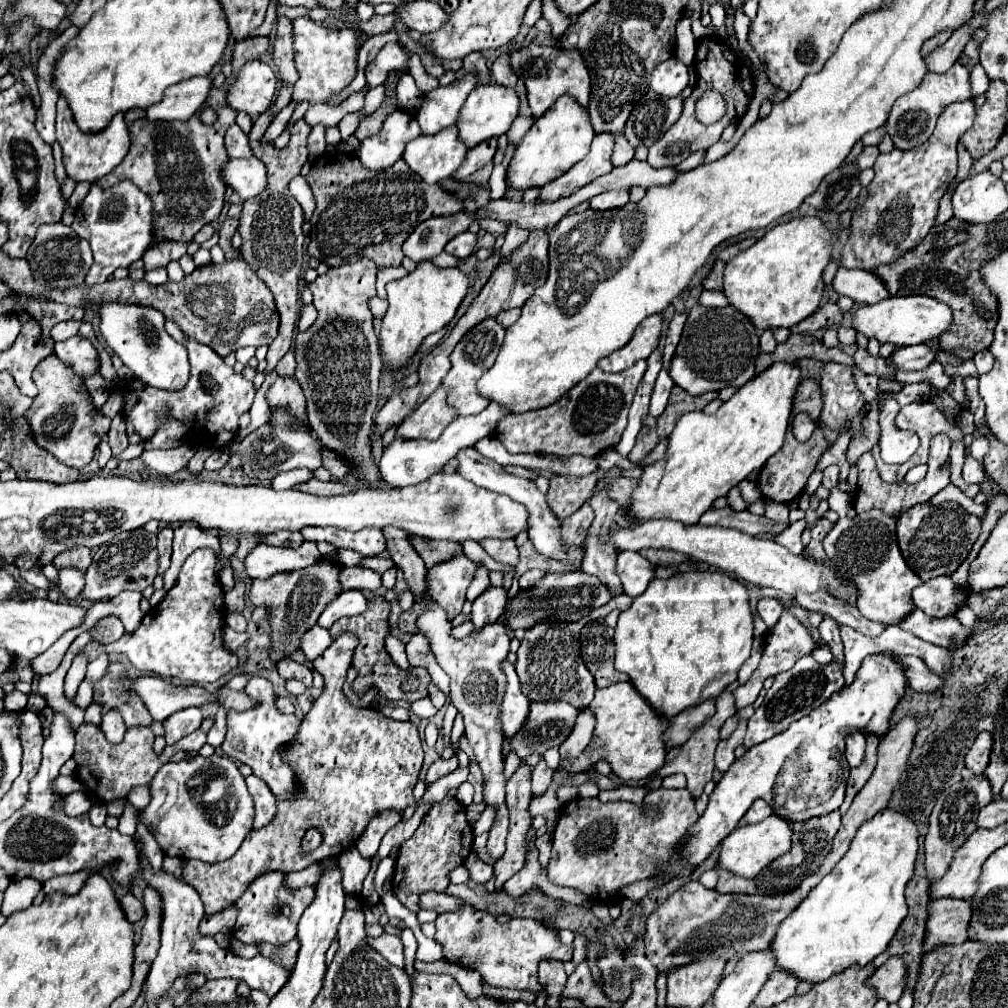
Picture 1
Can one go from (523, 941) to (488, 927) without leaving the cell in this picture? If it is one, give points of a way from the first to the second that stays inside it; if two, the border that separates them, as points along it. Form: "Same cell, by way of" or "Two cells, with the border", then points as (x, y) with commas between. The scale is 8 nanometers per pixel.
Same cell, by way of (504, 941)

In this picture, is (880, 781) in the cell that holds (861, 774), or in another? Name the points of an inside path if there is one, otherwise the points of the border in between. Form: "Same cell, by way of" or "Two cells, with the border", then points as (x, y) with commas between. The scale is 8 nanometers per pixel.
Two cells, with the border (842, 815), (847, 813), (855, 796), (863, 789), (863, 786), (873, 775), (873, 770), (878, 760), (878, 743), (880, 739)

